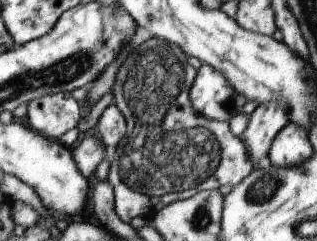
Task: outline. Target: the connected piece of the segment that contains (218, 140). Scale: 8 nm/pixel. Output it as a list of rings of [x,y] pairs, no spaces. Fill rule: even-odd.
[[[155,37],[145,41],[145,43],[141,43],[141,45],[137,46],[130,55],[131,56],[125,61],[123,67],[121,67],[121,71],[116,75],[111,91],[115,99],[114,105],[122,112],[123,118],[126,122],[126,133],[123,140],[110,153],[111,167],[107,179],[108,183],[114,190],[114,211],[119,219],[127,224],[138,216],[152,220],[158,210],[161,210],[171,202],[188,199],[194,194],[204,190],[218,189],[221,185],[230,185],[232,187],[237,186],[240,181],[247,177],[247,175],[249,175],[254,169],[250,154],[248,153],[246,144],[242,141],[241,137],[236,137],[231,133],[229,122],[209,120],[202,114],[197,114],[194,111],[193,105],[190,101],[190,90],[192,82],[196,77],[196,69],[189,65],[189,57],[173,48],[166,40],[161,40],[160,38]]]

